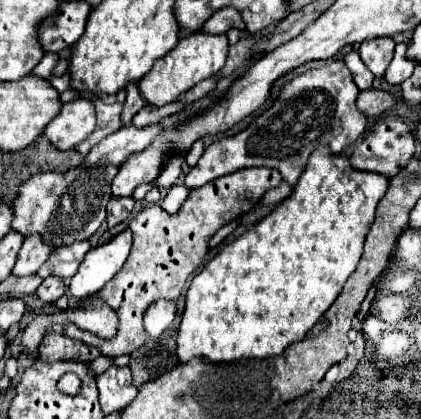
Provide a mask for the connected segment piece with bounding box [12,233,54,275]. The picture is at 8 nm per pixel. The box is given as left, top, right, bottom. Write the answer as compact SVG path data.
M40 233L28 235L18 253L18 261L16 261L12 273L14 275L34 275L52 251L54 251L54 247L50 243L46 243Z

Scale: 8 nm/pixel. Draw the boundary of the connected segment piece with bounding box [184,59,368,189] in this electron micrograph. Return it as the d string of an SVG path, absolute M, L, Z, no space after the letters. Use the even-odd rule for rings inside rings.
M332 59L322 69L310 69L296 75L292 81L280 87L274 103L260 117L256 117L250 127L236 135L224 135L204 149L196 167L192 167L186 175L186 187L202 187L212 179L230 175L244 167L276 169L280 171L282 179L294 187L304 173L310 153L318 145L330 145L332 153L342 153L364 133L368 121L356 107L358 93L360 89L356 87L342 59Z

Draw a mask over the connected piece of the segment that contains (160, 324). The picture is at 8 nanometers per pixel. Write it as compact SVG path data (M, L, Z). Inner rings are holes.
M156 301L148 307L144 315L144 327L148 337L160 337L166 331L166 325L172 325L176 317L176 303L174 301Z

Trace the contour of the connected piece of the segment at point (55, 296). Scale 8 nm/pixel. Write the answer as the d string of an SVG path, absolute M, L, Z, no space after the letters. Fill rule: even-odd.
M50 275L50 277L46 277L46 279L42 281L42 285L38 287L36 295L38 295L42 301L46 301L46 303L56 303L56 301L64 295L64 291L66 291L64 281L62 281L60 277Z

